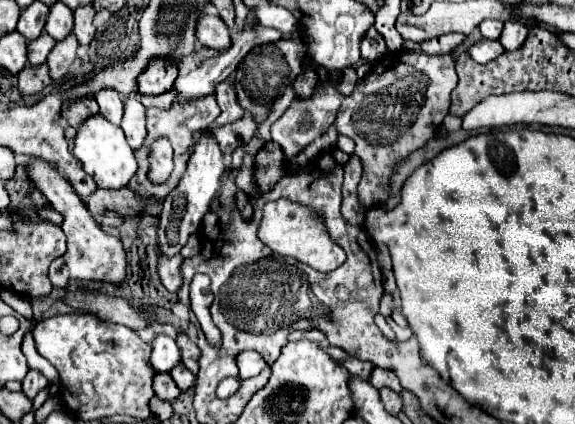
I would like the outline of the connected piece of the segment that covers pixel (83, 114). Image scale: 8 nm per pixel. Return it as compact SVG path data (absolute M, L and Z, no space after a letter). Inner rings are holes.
M88 96L86 100L82 98L82 100L74 102L74 104L68 104L68 108L64 108L64 118L74 128L80 128L82 120L88 120L94 114L100 114L100 110L98 110L98 104L96 104L96 100L92 96Z

